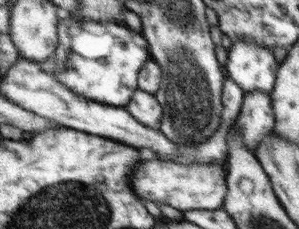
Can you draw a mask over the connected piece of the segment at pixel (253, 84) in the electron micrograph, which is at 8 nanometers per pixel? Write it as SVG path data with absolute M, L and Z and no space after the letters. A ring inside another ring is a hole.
M241 41L233 43L231 46L228 52L228 60L224 67L227 70L229 79L237 83L244 92L260 90L261 92L270 93L275 87L278 66L279 63L275 61L273 50Z

